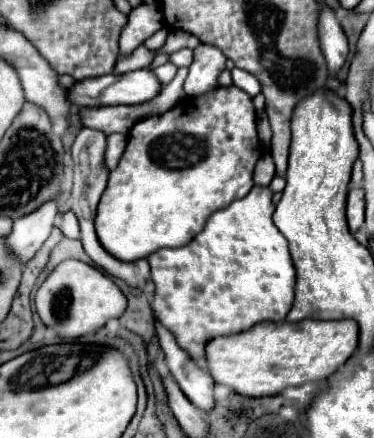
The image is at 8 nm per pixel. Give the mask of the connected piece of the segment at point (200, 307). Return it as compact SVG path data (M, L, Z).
M256 185L246 197L230 203L228 207L224 207L224 209L220 209L216 213L212 213L208 217L206 227L188 245L178 247L178 249L160 249L160 251L156 251L156 253L152 253L148 257L150 277L152 277L154 285L156 285L156 293L154 293L154 301L152 301L152 311L158 317L158 321L176 335L178 345L182 349L186 349L194 361L198 361L198 359L204 357L204 345L206 345L206 341L210 341L210 339L214 339L218 335L232 335L232 333L246 331L252 325L256 325L258 321L266 321L266 319L268 321L274 321L274 323L282 323L286 319L290 307L292 307L292 301L294 301L294 265L292 265L292 259L290 259L290 253L288 253L288 241L284 239L284 235L276 229L276 225L272 221L272 213L274 213L272 195L274 193L272 193L270 187L258 187Z

